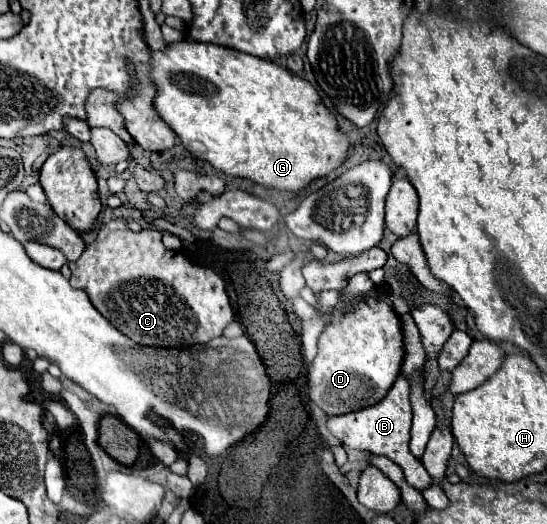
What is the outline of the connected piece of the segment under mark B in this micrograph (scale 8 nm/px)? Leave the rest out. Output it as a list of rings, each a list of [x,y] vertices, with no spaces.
[[[400,374],[384,400],[380,400],[374,406],[362,408],[358,412],[328,416],[326,428],[332,436],[336,436],[348,448],[356,448],[356,450],[362,450],[362,452],[370,452],[370,454],[386,456],[386,458],[394,460],[402,468],[408,484],[414,486],[416,490],[424,490],[432,484],[432,478],[426,472],[421,460],[414,458],[412,452],[410,452],[410,424],[412,424],[410,390],[412,390],[412,384],[410,384],[408,376]]]

